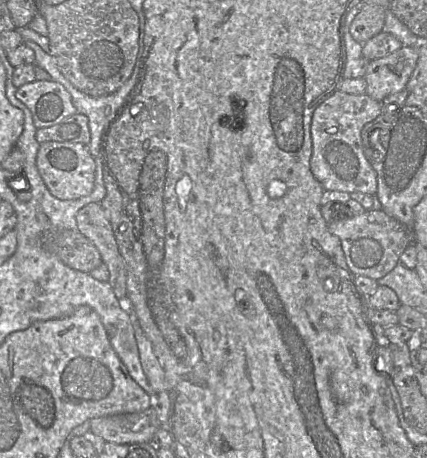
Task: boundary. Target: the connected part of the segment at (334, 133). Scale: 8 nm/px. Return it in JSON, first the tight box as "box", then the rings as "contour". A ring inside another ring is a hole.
{"box":[310,89,382,195],"contour":[[[339,89],[313,111],[310,169],[324,190],[376,195],[376,173],[364,154],[361,131],[365,124],[376,119],[381,113],[382,102],[372,99],[367,94],[349,94]]]}

